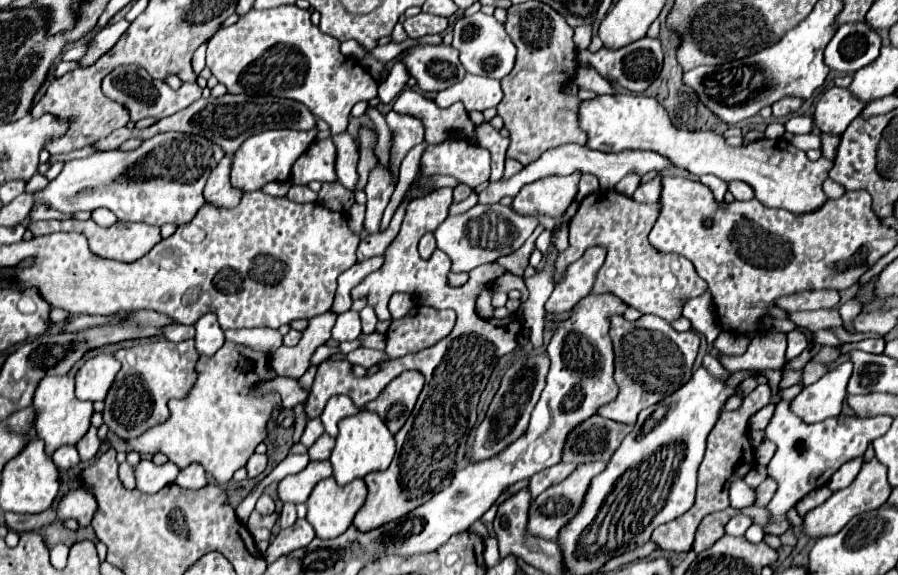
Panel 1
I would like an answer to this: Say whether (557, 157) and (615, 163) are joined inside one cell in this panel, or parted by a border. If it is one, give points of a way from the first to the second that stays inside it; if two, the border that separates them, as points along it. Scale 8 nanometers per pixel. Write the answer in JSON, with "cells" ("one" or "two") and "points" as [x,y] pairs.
{"cells":"one","points":[[586,163]]}

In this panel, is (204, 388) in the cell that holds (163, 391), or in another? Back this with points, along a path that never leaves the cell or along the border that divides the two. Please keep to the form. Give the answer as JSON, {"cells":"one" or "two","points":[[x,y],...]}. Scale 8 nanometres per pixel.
{"cells":"two","points":[[168,419],[171,417],[169,401],[171,399],[185,398],[192,391],[194,384],[196,384],[198,379],[198,371],[196,370],[198,361]]}

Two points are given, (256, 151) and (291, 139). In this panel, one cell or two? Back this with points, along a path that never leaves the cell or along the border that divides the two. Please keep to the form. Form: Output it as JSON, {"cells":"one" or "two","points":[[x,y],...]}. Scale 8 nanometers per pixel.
{"cells":"one","points":[[269,136]]}

